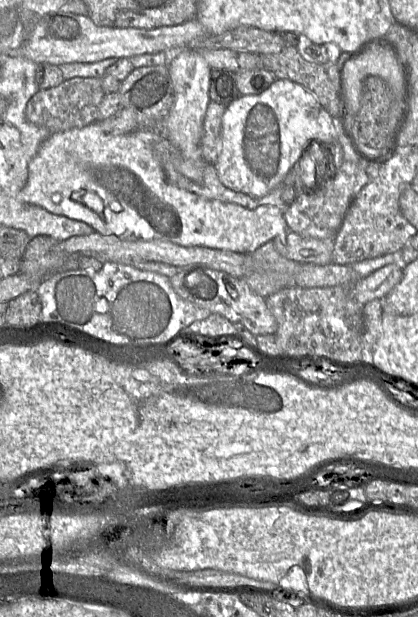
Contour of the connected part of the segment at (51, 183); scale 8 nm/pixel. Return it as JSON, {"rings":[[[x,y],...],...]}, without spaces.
{"rings":[[[98,121],[83,128],[51,134],[40,145],[35,157],[29,163],[28,179],[22,190],[22,199],[27,203],[40,206],[53,214],[62,215],[73,220],[84,222],[91,226],[95,232],[103,236],[116,236],[124,239],[162,240],[185,247],[202,246],[239,253],[252,253],[268,241],[273,241],[276,237],[284,237],[288,231],[287,223],[282,209],[276,206],[261,205],[254,209],[248,209],[234,203],[222,202],[216,199],[207,199],[179,188],[171,183],[161,164],[154,155],[152,149],[153,135],[153,129],[136,129],[130,133],[122,135],[109,134],[100,127],[100,122]]]}

